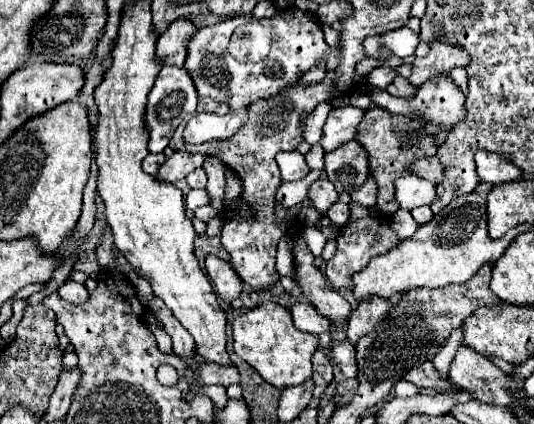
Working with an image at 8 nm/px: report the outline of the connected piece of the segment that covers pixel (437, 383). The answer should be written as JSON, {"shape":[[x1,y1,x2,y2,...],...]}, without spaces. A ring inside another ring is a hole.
{"shape":[[425,360,421,366,409,368,409,370,405,372,405,380,417,384,419,388,435,388,435,390,439,390,439,392,443,392,443,390,453,390,453,388,455,388,449,380,441,378,441,376,435,372,431,360]]}

